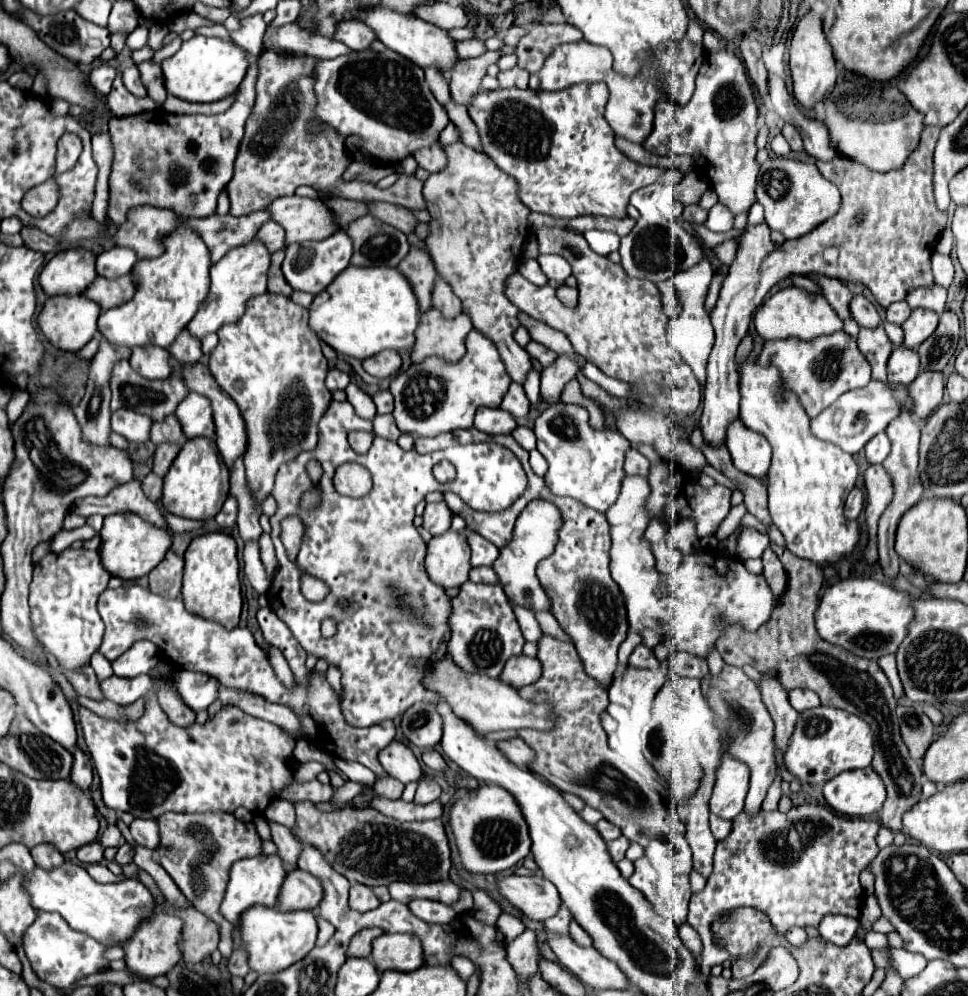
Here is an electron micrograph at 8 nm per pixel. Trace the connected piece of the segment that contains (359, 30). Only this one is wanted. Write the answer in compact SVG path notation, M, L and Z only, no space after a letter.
M342 21L336 25L334 39L344 43L346 47L350 47L352 51L362 51L362 49L370 47L370 43L376 39L376 35L370 27L366 27L360 21Z

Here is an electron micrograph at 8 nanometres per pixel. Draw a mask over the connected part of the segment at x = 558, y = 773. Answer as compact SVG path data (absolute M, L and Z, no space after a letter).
M542 635L538 641L538 655L542 663L542 677L522 689L522 697L532 701L550 701L558 713L558 729L550 733L540 733L532 729L522 729L518 735L536 751L536 761L532 771L544 777L550 785L564 793L574 793L582 797L590 807L602 811L602 815L620 827L622 835L634 843L640 843L646 857L652 861L672 859L674 845L666 837L670 829L670 813L652 777L642 775L624 761L616 759L616 753L608 747L608 735L602 727L602 713L608 709L608 689L592 681L586 675L582 661L570 641L560 641L552 635Z

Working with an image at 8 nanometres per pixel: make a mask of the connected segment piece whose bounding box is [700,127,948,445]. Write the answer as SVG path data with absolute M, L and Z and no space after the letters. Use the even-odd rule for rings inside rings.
M926 127L920 147L910 155L904 167L888 173L872 171L866 165L846 157L836 157L830 163L818 161L816 165L820 173L840 189L842 207L834 217L800 239L786 239L786 245L772 243L766 223L746 225L738 239L738 253L720 289L716 307L710 313L716 343L708 361L708 385L704 391L704 407L700 417L704 445L726 445L726 433L738 417L740 403L736 347L746 335L754 311L760 307L774 283L788 277L790 273L806 275L816 271L846 283L862 283L872 291L874 299L882 307L902 301L914 287L934 283L930 255L936 237L946 229L948 223L946 213L936 209L932 195L932 153L938 133L940 127ZM828 247L838 249L836 263L824 259L824 251Z

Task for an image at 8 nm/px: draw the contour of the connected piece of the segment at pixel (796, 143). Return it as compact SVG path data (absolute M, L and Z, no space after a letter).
M784 125L784 129L782 129L782 135L784 135L784 139L788 141L788 145L792 147L792 151L796 151L796 153L800 153L804 147L802 147L802 139L800 139L800 133L792 127L792 125Z

